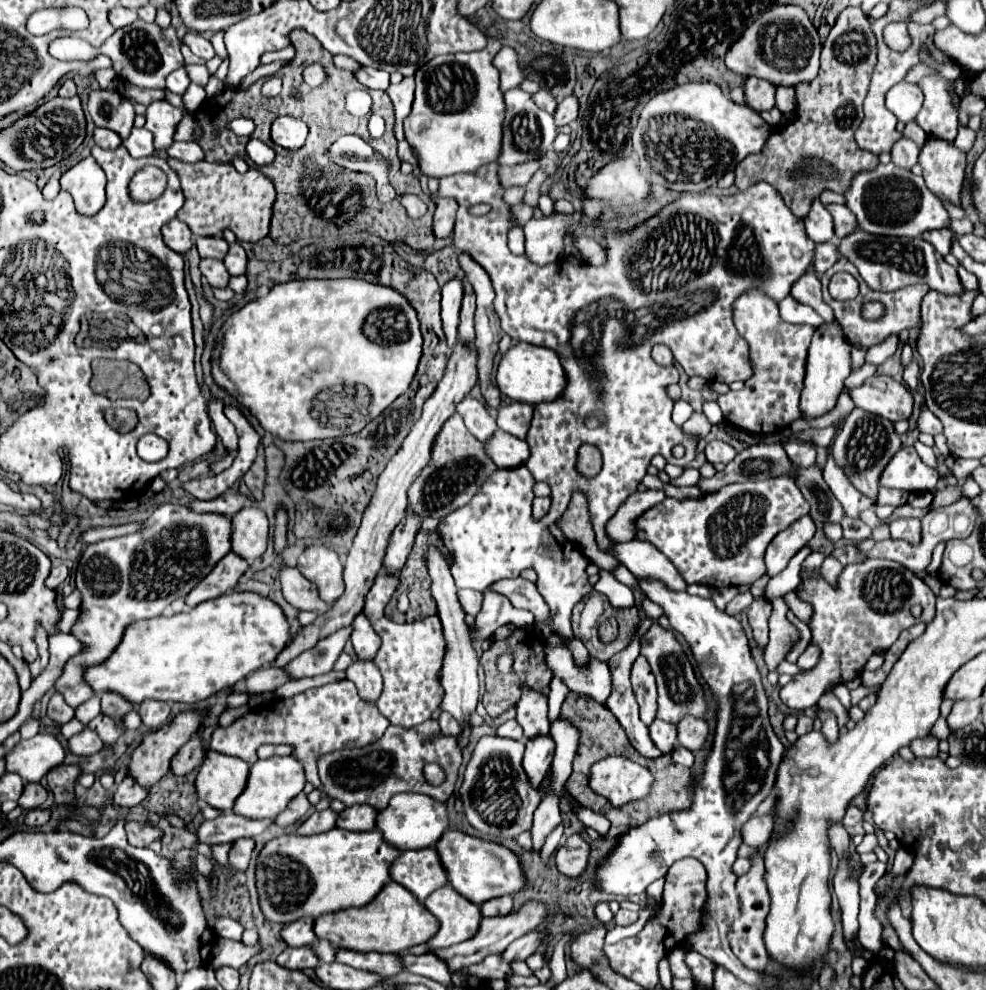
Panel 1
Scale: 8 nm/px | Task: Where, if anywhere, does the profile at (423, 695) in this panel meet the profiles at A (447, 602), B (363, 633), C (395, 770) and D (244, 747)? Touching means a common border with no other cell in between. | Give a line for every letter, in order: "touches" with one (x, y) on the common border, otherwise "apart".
A: touches (441, 663)
B: touches (375, 631)
C: touches (411, 726)
D: touches (382, 714)

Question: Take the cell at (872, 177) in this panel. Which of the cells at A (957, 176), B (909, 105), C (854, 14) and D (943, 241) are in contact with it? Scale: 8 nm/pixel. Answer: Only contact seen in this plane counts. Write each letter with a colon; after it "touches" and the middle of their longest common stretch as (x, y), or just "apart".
A: touches (929, 189)
B: apart
C: touches (859, 172)
D: touches (932, 228)

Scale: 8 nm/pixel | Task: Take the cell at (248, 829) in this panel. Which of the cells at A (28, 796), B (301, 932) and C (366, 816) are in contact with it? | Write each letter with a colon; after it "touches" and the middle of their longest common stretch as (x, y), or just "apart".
A: apart
B: apart
C: apart

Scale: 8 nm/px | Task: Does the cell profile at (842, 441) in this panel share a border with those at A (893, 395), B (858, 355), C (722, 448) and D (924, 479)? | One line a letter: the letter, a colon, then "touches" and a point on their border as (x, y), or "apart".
A: touches (874, 413)
B: apart
C: apart
D: touches (886, 465)

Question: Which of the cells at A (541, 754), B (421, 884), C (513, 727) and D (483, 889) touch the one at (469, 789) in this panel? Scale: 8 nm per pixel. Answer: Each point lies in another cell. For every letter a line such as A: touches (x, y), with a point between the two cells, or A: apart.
A: touches (524, 769)
B: apart
C: touches (510, 738)
D: touches (493, 839)

